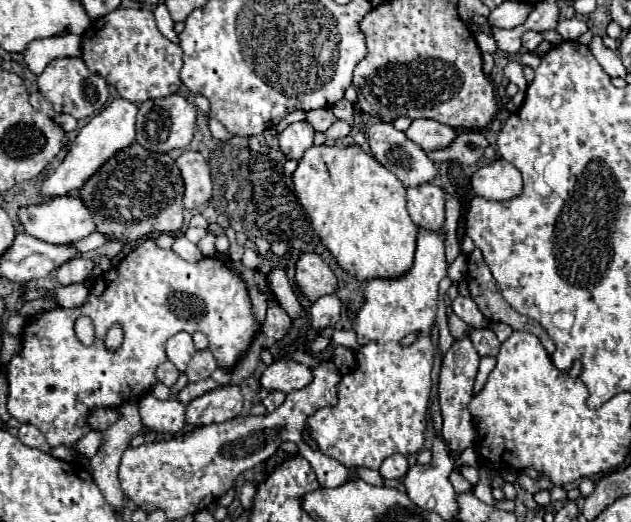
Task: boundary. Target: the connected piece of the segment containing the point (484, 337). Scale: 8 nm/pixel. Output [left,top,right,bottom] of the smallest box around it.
[470,328,500,356]

